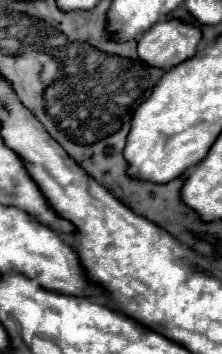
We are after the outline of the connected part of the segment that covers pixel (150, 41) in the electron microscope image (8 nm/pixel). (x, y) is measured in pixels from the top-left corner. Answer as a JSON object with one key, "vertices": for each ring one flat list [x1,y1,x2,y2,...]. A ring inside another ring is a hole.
{"vertices":[[179,18,157,22,147,30,137,46,139,58,151,66,167,68,195,56,203,34,195,24,187,24]]}

